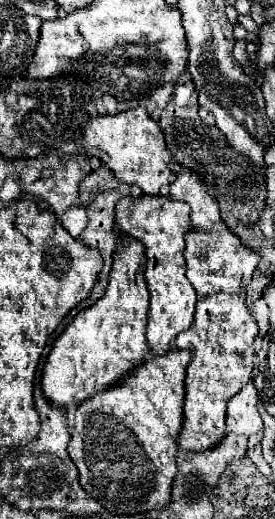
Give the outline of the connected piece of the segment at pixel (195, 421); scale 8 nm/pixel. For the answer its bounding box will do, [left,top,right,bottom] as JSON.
[169,164,259,452]

